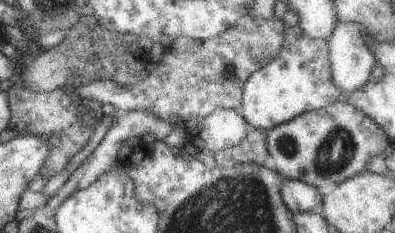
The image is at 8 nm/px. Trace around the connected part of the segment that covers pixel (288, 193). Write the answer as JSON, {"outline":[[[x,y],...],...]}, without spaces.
{"outline":[[[284,177],[280,192],[285,205],[292,212],[312,212],[322,204],[323,196],[318,189],[299,180]]]}

